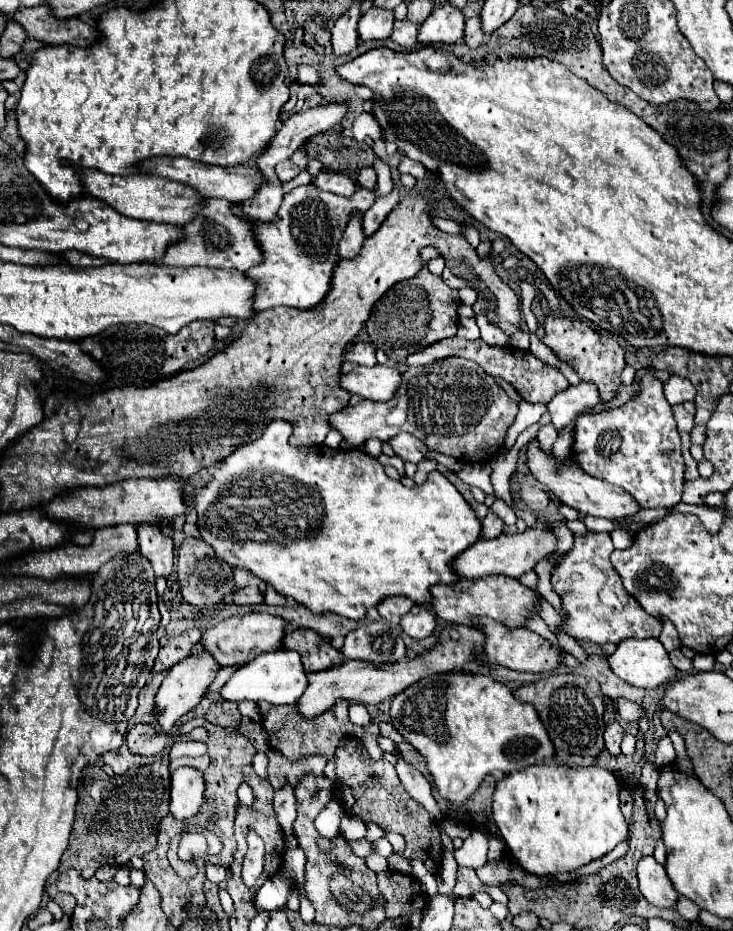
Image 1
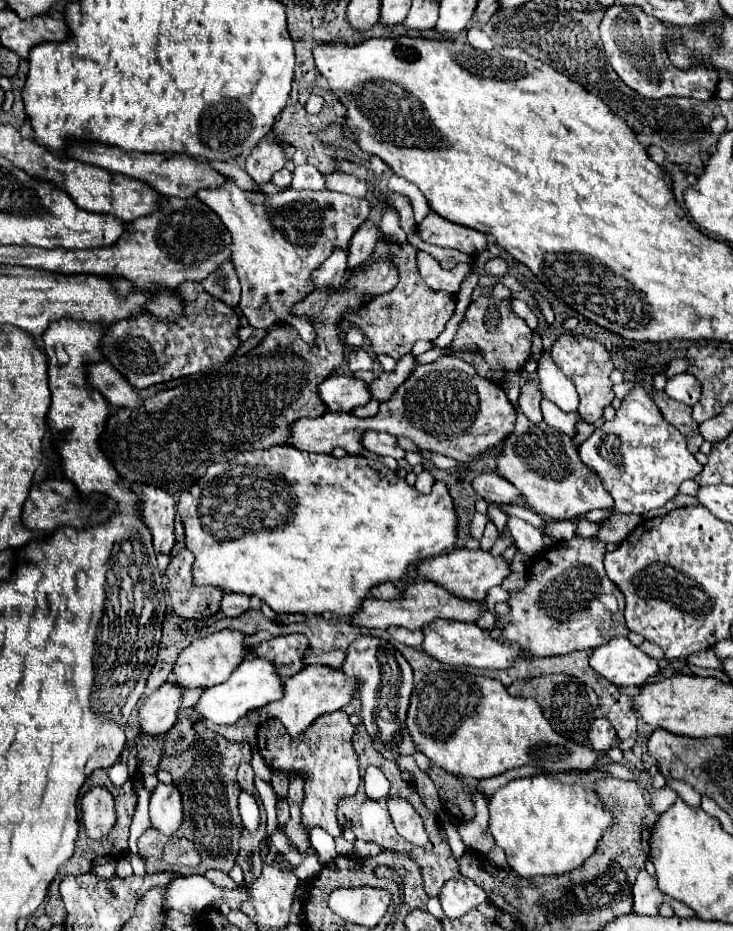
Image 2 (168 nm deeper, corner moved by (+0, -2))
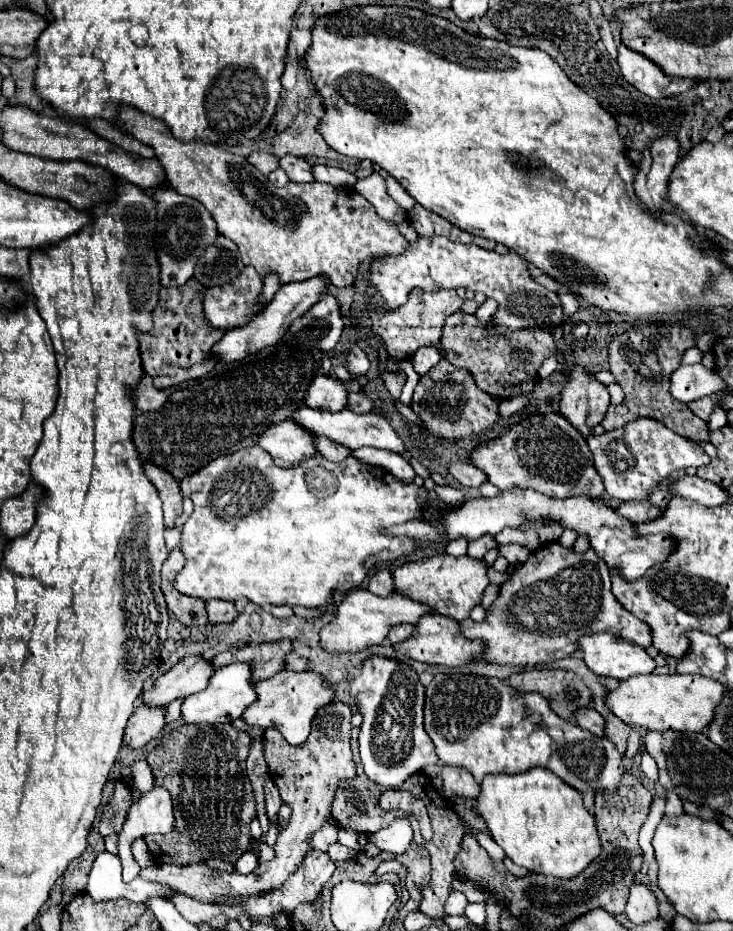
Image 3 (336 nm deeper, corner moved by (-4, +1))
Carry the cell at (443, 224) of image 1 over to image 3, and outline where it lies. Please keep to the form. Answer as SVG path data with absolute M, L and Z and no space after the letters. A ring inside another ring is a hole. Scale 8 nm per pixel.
M388 177L386 179L386 191L390 193L390 197L402 207L402 209L410 209L416 201L404 191L404 187L396 181L396 179L392 179L392 177Z

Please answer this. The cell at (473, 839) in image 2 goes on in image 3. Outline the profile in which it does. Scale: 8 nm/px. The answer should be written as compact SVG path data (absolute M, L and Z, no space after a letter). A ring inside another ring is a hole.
M370 657L360 671L360 677L356 677L350 683L350 695L364 717L364 723L360 727L360 761L364 765L364 773L370 781L384 785L384 787L400 787L408 777L422 771L428 765L438 763L438 755L434 751L434 743L424 731L424 687L418 681L418 673L406 665L398 663L396 659L386 657Z

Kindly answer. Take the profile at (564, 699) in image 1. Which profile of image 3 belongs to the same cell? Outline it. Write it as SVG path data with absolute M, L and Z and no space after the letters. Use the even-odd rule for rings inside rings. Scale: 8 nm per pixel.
M532 669L512 673L508 677L508 685L520 693L542 693L550 701L550 707L568 721L576 721L572 719L572 713L580 707L588 707L592 701L590 689L582 683L582 679L574 671L564 669Z

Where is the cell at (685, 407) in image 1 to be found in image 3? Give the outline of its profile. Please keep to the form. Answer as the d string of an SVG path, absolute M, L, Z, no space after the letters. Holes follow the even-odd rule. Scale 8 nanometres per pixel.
M662 321L662 323L638 323L622 335L616 335L608 345L608 371L614 375L616 383L624 389L626 399L620 405L610 405L602 421L602 427L612 431L628 425L638 417L650 417L662 421L668 429L676 431L682 437L694 441L708 441L708 425L696 417L684 403L676 401L670 395L670 373L682 361L682 355L688 347L696 345L694 331L680 321Z

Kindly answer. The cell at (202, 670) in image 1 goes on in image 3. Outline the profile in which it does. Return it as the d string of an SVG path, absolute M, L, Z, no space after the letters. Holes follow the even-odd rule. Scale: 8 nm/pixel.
M138 705L124 727L124 745L130 749L142 749L148 741L156 739L164 729L166 709L148 709Z

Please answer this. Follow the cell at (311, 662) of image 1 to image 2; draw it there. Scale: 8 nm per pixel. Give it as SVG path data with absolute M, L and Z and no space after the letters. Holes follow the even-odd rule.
M286 634L286 636L276 636L268 642L252 644L252 654L272 660L280 668L280 676L290 678L298 674L302 668L306 668L304 654L308 646L310 644L304 634Z

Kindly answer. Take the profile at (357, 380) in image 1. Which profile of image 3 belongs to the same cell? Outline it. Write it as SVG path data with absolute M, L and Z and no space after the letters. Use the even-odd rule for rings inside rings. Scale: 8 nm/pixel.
M316 375L304 395L304 405L320 411L342 411L346 409L346 387L338 379L328 375Z

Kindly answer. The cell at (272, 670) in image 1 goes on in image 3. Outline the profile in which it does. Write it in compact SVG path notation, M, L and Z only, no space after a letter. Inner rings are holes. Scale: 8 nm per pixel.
M230 663L226 667L220 667L212 673L208 687L202 689L196 695L190 695L182 703L182 719L188 725L200 725L200 723L232 723L242 717L244 709L256 699L254 689L250 687L250 669L248 665Z

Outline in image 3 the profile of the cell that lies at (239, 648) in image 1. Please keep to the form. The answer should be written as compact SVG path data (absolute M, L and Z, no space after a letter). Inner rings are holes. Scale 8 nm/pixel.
M188 655L168 673L160 675L150 691L142 693L142 701L150 707L164 707L174 699L186 699L208 685L208 677L214 673L212 665L200 655Z

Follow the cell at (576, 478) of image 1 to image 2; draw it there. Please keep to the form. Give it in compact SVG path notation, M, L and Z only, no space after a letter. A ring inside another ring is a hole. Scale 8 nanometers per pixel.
M522 410L516 412L518 420L508 440L504 440L504 450L498 456L498 470L520 490L526 504L552 520L576 518L590 510L612 510L612 496L604 490L592 468L580 460L572 438L556 428L550 428L546 422L532 424Z

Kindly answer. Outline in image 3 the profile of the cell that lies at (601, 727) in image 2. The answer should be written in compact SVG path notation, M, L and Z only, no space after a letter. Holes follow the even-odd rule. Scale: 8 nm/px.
M576 709L574 717L582 729L594 735L604 735L604 719L600 717L600 713L596 713L596 709Z

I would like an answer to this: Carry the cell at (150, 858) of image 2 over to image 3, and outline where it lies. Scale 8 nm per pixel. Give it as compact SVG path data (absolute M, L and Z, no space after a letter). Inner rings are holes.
M232 723L220 725L180 725L148 753L146 763L154 773L154 785L164 787L172 795L174 805L174 827L164 835L162 851L172 857L172 863L190 865L216 857L220 861L232 861L250 849L250 821L256 817L256 799L246 775L246 757L250 751L250 735L242 729L236 729Z

